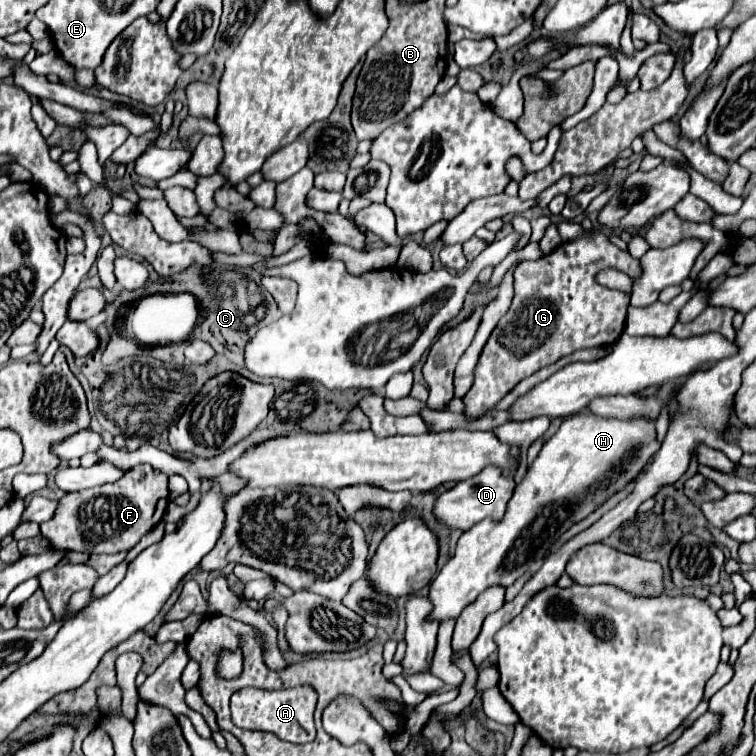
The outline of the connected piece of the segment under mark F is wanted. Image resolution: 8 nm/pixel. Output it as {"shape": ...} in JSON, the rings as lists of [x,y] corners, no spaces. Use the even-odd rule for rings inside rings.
{"shape":[[[137,465],[129,469],[117,483],[93,487],[79,493],[67,493],[61,499],[55,517],[47,523],[41,523],[41,533],[51,541],[55,549],[93,553],[129,551],[151,527],[155,527],[155,523],[163,519],[167,503],[167,477],[155,475],[151,465]]]}

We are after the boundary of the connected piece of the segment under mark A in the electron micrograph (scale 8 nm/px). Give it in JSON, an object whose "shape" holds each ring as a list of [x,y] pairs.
{"shape":[[[303,685],[285,691],[267,691],[267,689],[243,688],[230,699],[232,722],[245,730],[271,731],[283,741],[291,743],[309,743],[315,739],[313,711],[317,703],[317,693],[313,687]]]}

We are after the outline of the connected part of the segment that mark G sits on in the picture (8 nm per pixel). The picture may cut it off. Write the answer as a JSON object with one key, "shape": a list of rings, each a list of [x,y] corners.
{"shape":[[[583,219],[581,227],[581,237],[561,243],[555,251],[537,261],[517,265],[513,273],[515,297],[511,307],[487,339],[475,367],[475,383],[463,397],[467,419],[477,419],[487,413],[519,381],[535,371],[579,349],[613,345],[623,333],[631,293],[603,287],[595,281],[595,275],[603,269],[617,269],[635,281],[641,275],[639,261],[633,259],[629,251],[615,247],[589,219]]]}

